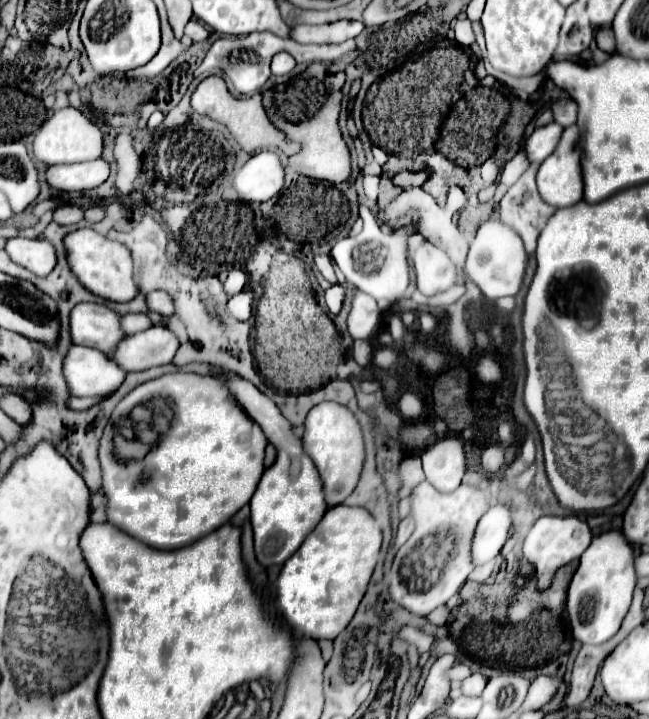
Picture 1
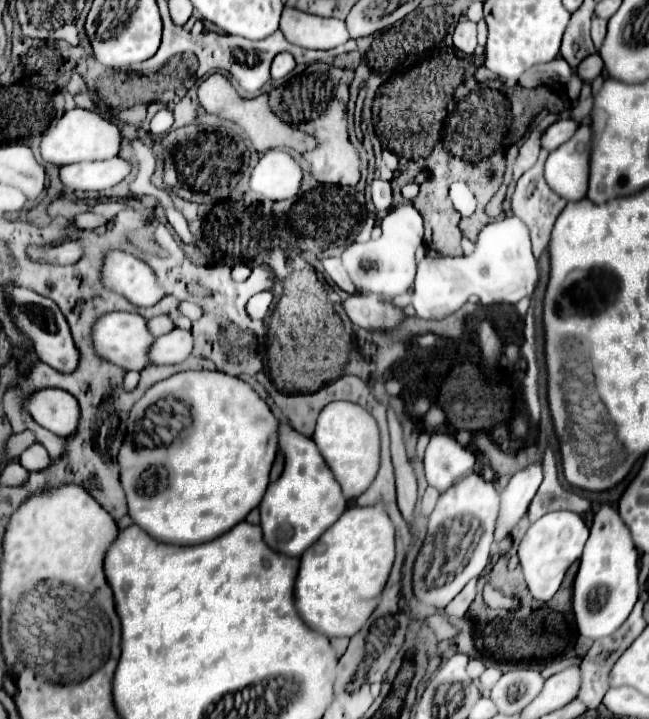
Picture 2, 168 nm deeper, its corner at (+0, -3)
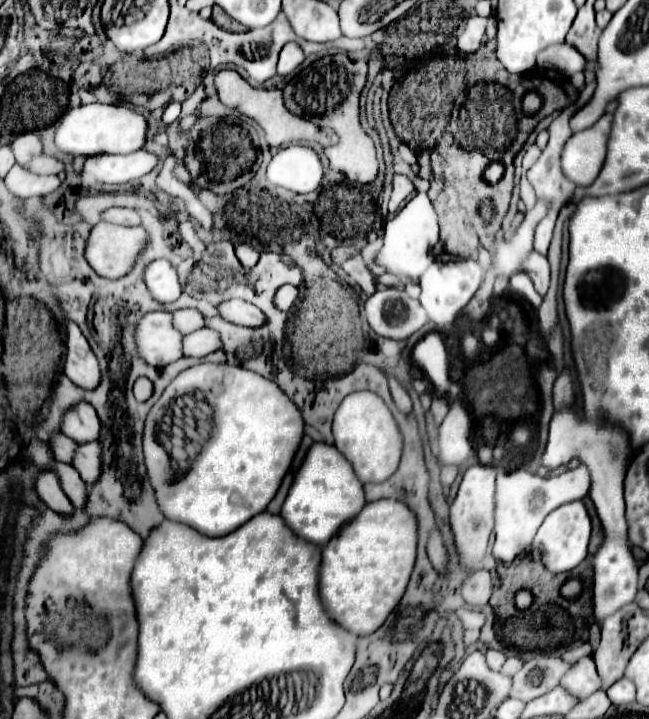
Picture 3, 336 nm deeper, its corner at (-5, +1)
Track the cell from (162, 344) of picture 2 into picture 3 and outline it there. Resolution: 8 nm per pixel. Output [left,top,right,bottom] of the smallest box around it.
[182,328,220,358]

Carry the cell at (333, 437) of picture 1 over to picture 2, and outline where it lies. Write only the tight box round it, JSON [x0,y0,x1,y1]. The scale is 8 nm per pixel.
[313,402,381,500]

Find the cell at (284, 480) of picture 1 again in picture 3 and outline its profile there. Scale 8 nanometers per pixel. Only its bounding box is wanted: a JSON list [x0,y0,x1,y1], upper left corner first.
[280,442,364,546]

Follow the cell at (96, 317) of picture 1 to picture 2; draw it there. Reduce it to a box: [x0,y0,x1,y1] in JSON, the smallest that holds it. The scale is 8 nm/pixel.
[93,312,155,372]

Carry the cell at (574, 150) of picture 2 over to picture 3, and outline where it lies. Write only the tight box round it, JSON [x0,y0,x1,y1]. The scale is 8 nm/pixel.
[560,114,612,188]

